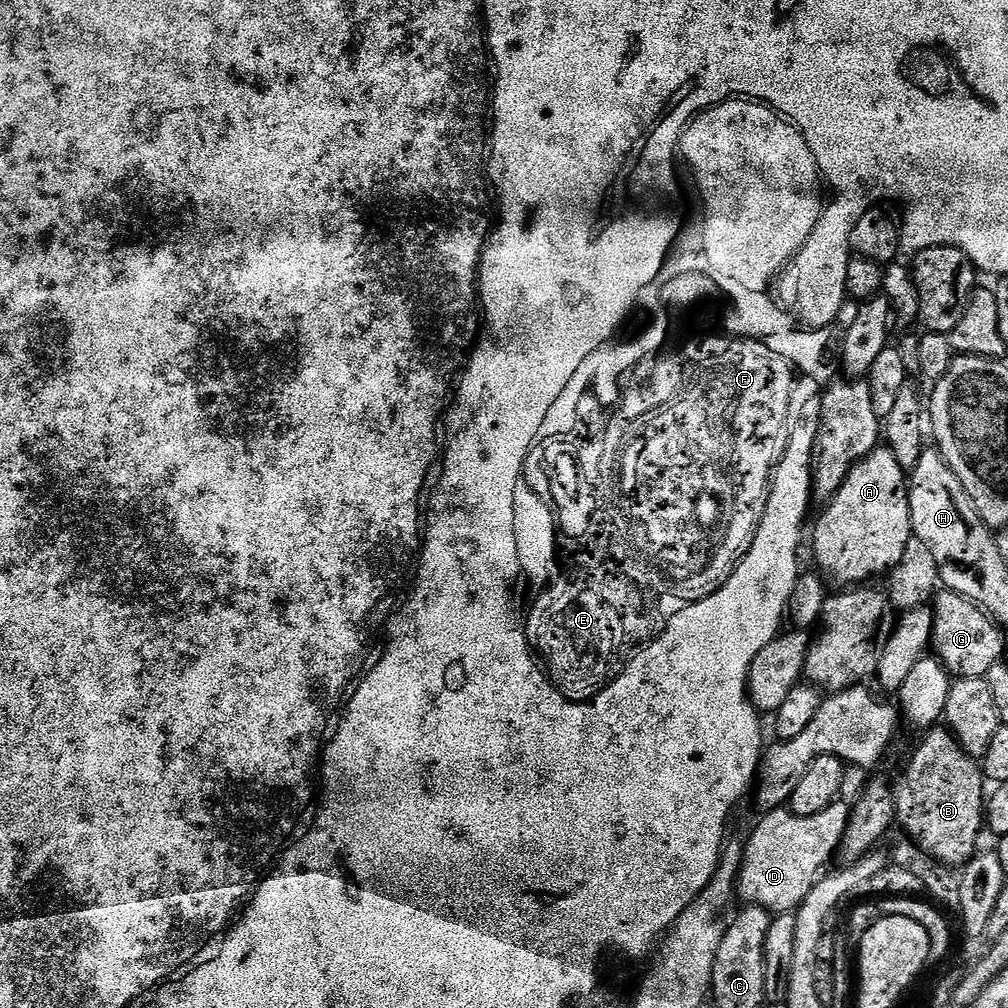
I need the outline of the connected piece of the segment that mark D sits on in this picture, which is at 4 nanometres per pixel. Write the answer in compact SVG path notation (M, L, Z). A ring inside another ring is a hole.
M837 798L833 804L826 806L826 810L818 814L799 816L783 807L765 811L763 815L764 817L757 822L752 837L747 837L744 845L744 865L740 868L738 888L741 893L745 892L752 899L749 901L762 906L767 912L773 914L795 912L806 898L806 894L814 890L817 880L829 867L827 864L831 862L832 855L843 845L850 808L847 803L843 804L843 799Z

